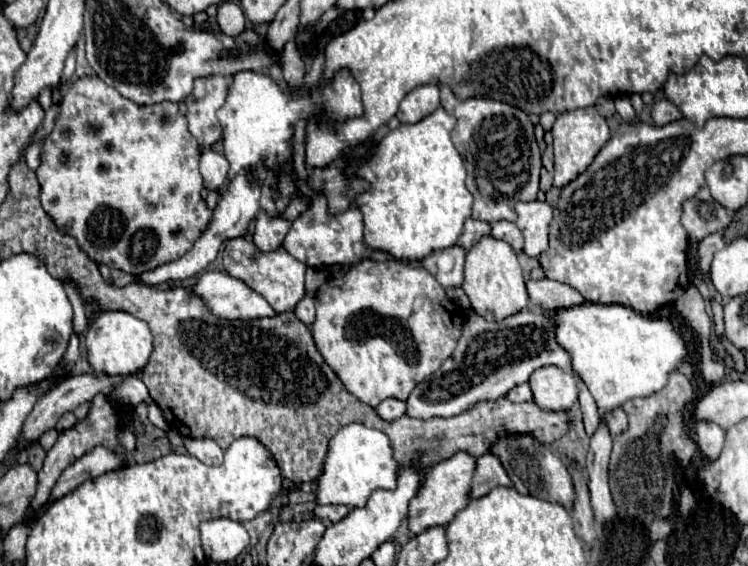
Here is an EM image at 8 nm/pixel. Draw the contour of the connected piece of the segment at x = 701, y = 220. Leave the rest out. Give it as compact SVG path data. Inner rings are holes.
M702 187L694 197L682 203L682 227L688 231L690 239L702 241L706 235L724 231L730 225L728 211L712 199L708 187Z

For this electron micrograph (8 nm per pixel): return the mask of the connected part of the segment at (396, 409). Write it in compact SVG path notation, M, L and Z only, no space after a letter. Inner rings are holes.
M384 399L378 407L376 407L376 413L386 419L386 421L394 421L394 419L400 419L404 413L406 413L406 403L400 401L400 399Z

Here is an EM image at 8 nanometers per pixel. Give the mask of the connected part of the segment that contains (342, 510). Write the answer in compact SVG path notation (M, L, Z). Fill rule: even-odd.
M318 505L314 510L314 515L322 520L325 519L344 519L348 515L348 507L346 505Z

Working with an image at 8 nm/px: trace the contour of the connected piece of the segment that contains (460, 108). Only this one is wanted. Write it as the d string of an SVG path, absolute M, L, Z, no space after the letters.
M440 87L440 105L458 119L452 141L466 161L468 191L474 195L472 217L496 223L500 219L516 221L514 203L534 201L540 179L540 149L534 139L534 125L528 115L492 99L460 101L448 87Z

